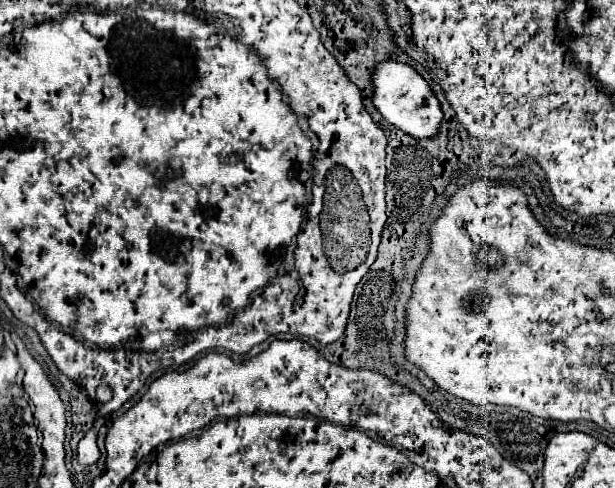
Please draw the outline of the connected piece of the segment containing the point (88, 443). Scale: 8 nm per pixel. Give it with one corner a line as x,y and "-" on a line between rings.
88,431
82,439
80,439
80,443
78,443
78,463
82,463
82,465
92,465
92,463
96,463
98,459
100,459
100,449
98,449
98,445
96,445
96,431

